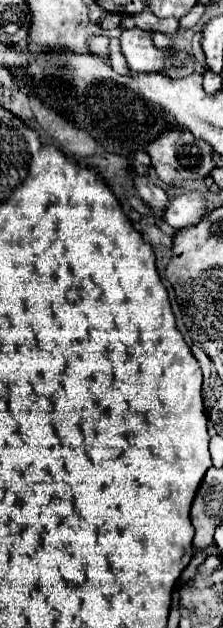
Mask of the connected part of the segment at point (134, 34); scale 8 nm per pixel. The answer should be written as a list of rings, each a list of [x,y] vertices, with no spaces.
[[[127,29],[121,35],[121,51],[131,71],[159,71],[165,61],[163,49],[157,49],[151,41],[151,33],[143,29]]]

